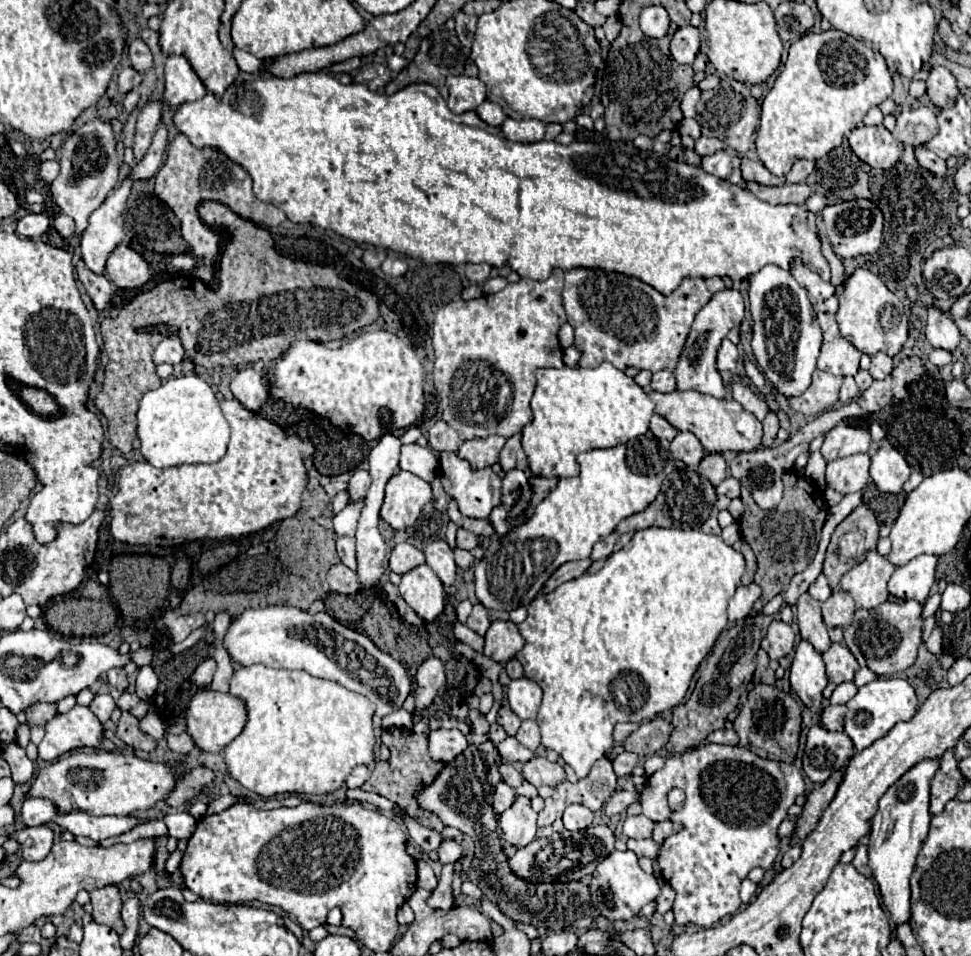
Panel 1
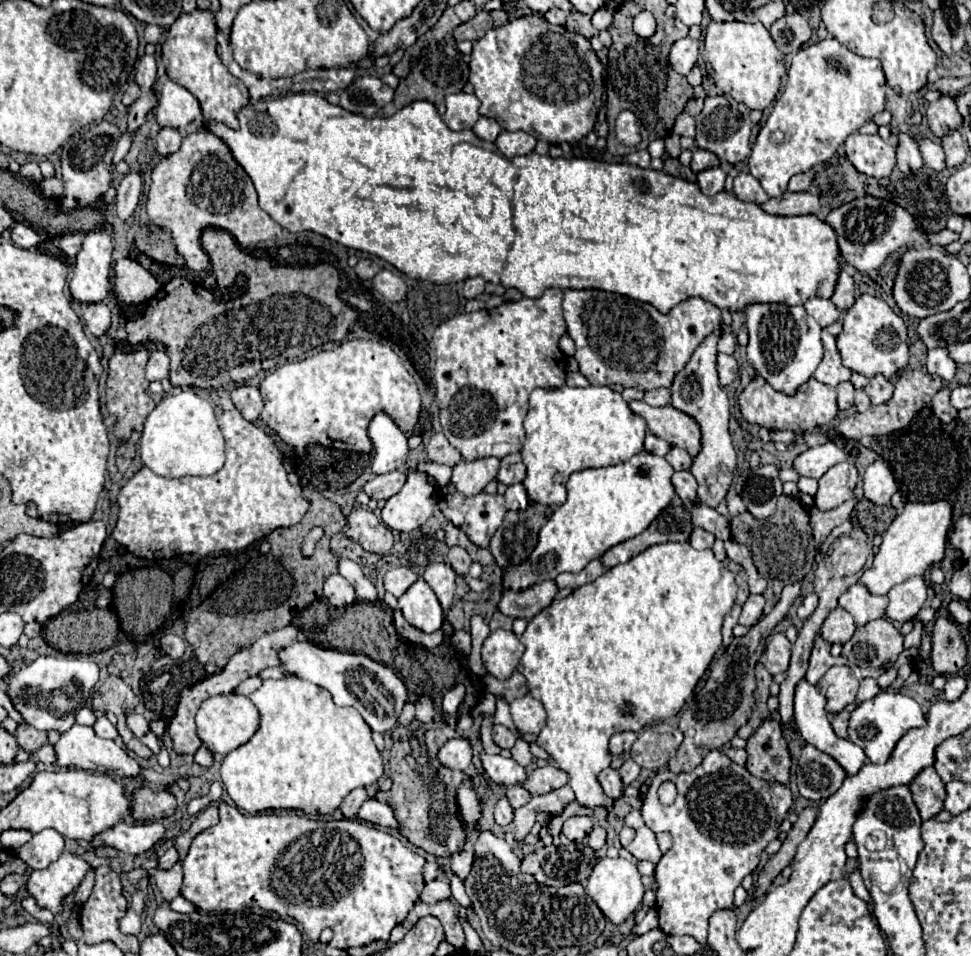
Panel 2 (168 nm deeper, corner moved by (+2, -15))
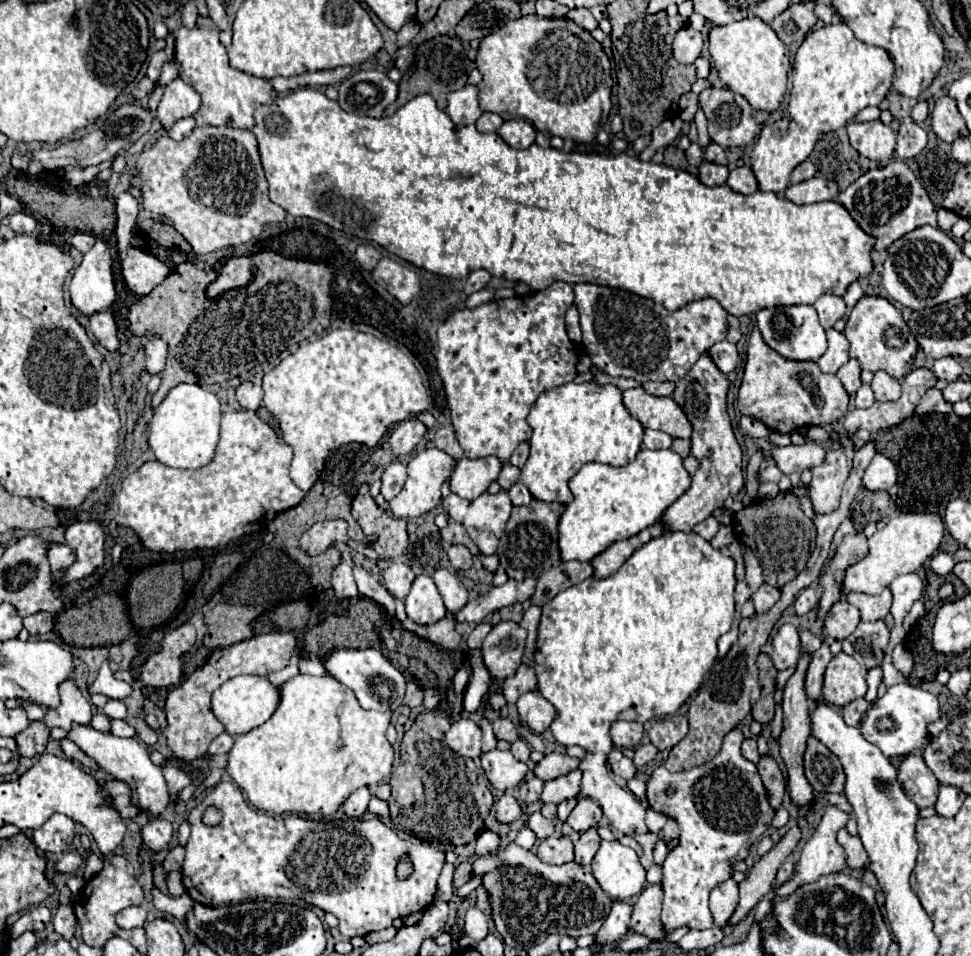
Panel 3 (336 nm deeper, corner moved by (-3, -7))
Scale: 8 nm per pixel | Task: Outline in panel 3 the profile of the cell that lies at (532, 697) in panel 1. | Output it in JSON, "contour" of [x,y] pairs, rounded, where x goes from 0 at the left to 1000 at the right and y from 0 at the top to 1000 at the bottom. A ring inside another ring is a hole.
{"contour":[[[553,722],[551,724],[541,724],[532,732],[532,745],[537,755],[541,755],[549,766],[557,768],[565,762],[570,751],[574,749],[572,738],[561,732]]]}

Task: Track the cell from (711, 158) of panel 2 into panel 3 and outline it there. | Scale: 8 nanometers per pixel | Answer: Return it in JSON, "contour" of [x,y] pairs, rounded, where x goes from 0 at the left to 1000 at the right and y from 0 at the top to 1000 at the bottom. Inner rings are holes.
{"contour":[[[730,149],[730,153],[724,157],[724,167],[736,169],[736,172],[749,172],[749,163],[747,163],[745,155],[736,149]]]}

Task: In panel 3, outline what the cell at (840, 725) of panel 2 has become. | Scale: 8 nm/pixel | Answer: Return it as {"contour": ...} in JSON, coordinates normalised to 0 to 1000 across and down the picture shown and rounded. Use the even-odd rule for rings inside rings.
{"contour":[[[891,730],[878,732],[876,736],[872,736],[872,738],[868,741],[868,753],[870,753],[870,757],[874,757],[874,759],[885,759],[885,755],[887,755],[887,751],[891,749],[893,743],[895,743],[895,734],[893,734]]]}

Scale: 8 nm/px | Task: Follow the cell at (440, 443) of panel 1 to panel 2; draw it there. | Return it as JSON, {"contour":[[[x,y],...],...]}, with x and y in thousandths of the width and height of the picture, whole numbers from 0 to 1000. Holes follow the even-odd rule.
{"contour":[[[455,452],[453,454],[447,454],[441,460],[439,475],[441,475],[441,481],[443,483],[451,483],[451,485],[459,485],[459,487],[470,487],[476,481],[474,473],[468,467],[463,467],[461,458]]]}

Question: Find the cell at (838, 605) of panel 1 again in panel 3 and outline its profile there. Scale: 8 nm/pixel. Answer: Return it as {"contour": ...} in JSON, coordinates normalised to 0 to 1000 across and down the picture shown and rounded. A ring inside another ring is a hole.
{"contour":[[[864,628],[858,632],[858,636],[854,638],[848,657],[850,661],[860,667],[860,669],[870,669],[874,663],[878,663],[878,659],[885,653],[885,640],[881,634],[876,634],[870,628]]]}

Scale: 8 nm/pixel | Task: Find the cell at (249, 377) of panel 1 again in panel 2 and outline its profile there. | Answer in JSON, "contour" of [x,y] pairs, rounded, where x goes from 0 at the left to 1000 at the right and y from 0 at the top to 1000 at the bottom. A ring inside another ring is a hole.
{"contour":[[[247,404],[239,408],[239,421],[249,431],[249,435],[257,441],[262,441],[270,431],[270,416],[266,406],[262,404]]]}

